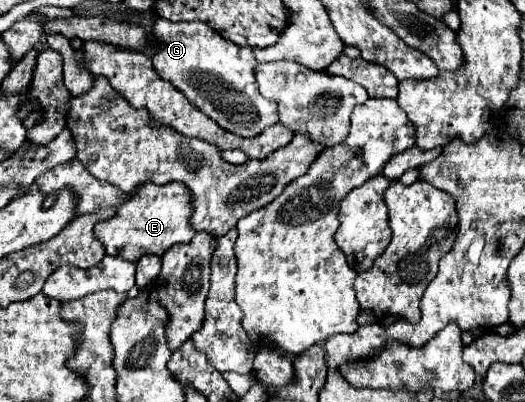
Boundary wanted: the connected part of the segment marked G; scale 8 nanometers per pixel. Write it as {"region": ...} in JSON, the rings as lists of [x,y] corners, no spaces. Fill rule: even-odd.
{"region":[[[165,18],[153,22],[149,40],[155,42],[151,60],[161,78],[171,82],[197,110],[215,120],[221,128],[251,138],[261,134],[267,126],[277,124],[277,108],[273,102],[261,98],[257,90],[253,76],[257,60],[251,48],[225,42],[203,22],[169,22]]]}

